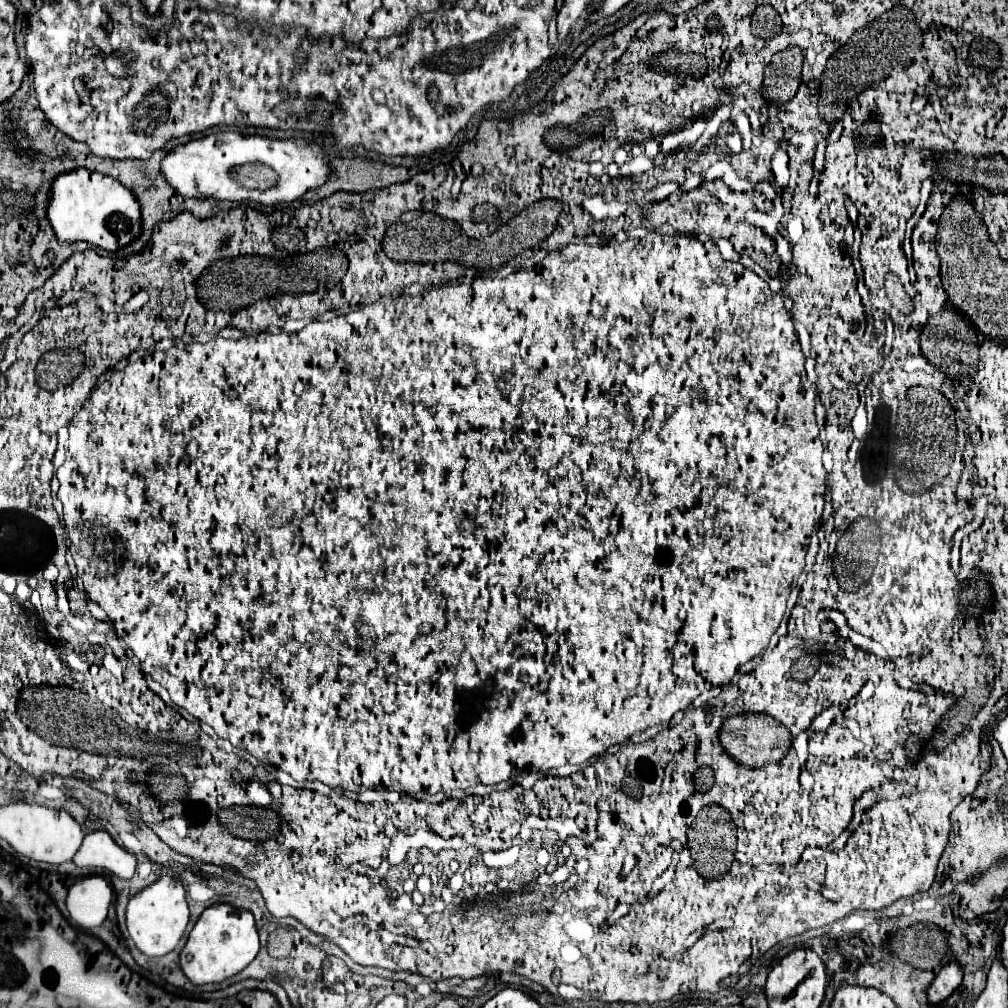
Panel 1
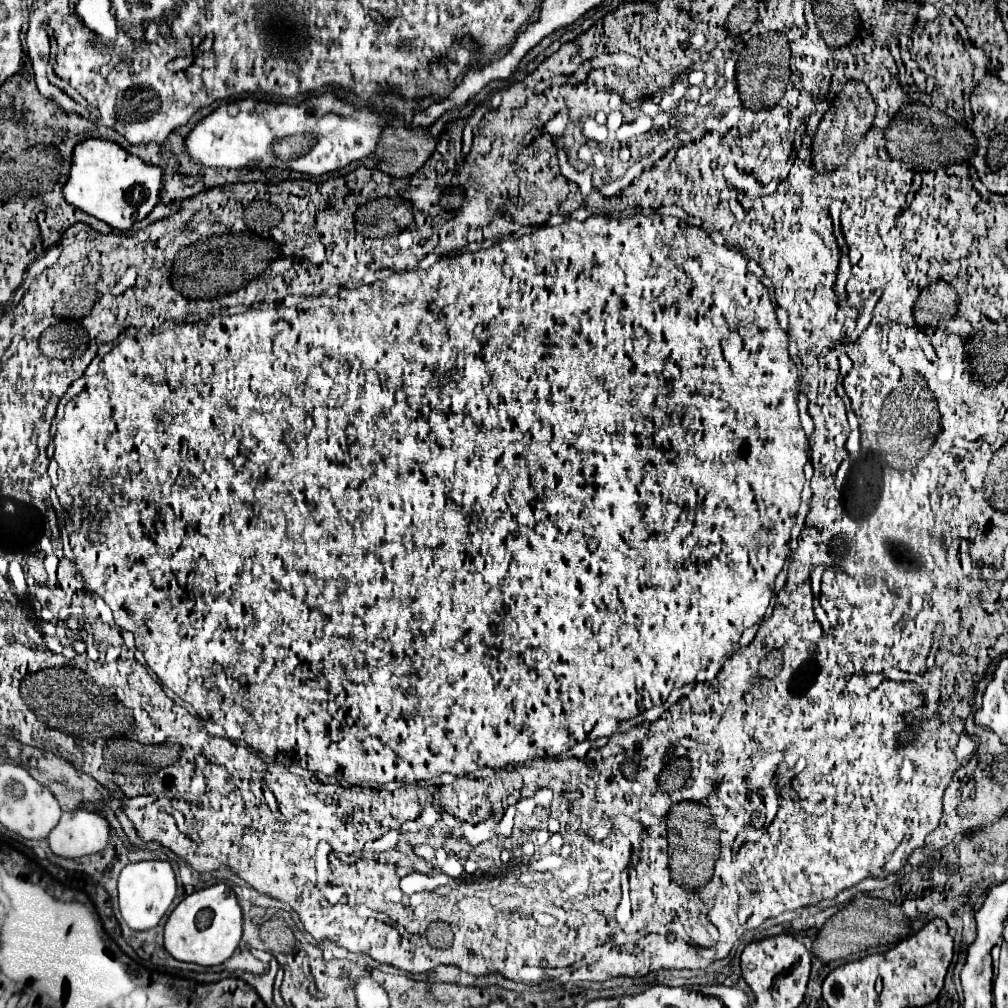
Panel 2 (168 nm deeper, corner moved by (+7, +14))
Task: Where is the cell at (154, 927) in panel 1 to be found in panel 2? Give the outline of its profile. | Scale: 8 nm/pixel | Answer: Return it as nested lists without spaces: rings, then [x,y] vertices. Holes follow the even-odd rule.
[[[148,860],[148,862],[136,862],[128,864],[118,878],[118,894],[120,894],[120,912],[126,924],[136,930],[150,930],[160,924],[168,908],[172,906],[176,898],[176,878],[170,862],[166,860]]]

